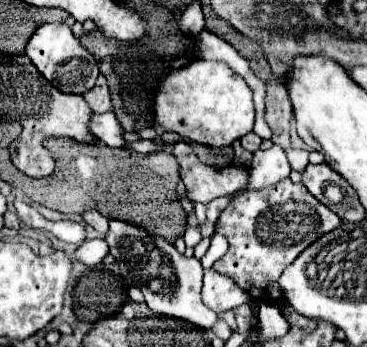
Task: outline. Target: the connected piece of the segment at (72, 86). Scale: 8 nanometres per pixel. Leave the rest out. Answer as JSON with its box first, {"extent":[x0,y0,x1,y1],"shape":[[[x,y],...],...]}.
{"extent":[25,23,99,95],"shape":[[[65,23],[41,25],[33,33],[33,37],[25,49],[25,55],[39,69],[39,73],[47,77],[49,83],[53,83],[57,89],[61,89],[65,93],[83,95],[85,91],[89,91],[95,85],[95,79],[99,75],[99,65],[97,65],[95,57],[79,43],[79,39],[73,35],[71,27]]]}

